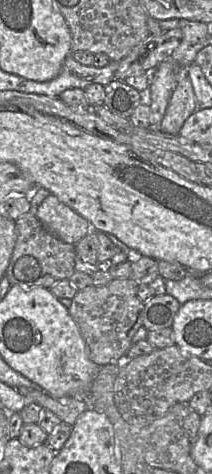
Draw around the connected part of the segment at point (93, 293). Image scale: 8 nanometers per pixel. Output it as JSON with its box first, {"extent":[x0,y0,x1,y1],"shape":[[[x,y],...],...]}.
{"extent":[69,279,144,366],"shape":[[[113,279],[105,286],[88,286],[78,290],[69,312],[87,346],[90,359],[97,366],[122,361],[133,344],[133,336],[143,326],[144,303],[138,296],[138,285],[131,279]]]}

